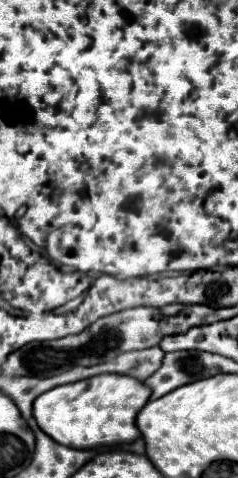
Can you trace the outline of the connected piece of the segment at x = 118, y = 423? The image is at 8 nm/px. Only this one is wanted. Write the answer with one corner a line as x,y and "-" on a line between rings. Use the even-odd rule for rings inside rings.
100,374
88,380
56,386
34,400
34,418
44,434
62,446
90,450
100,446
130,444
140,438
136,416
150,398
140,380
122,374

